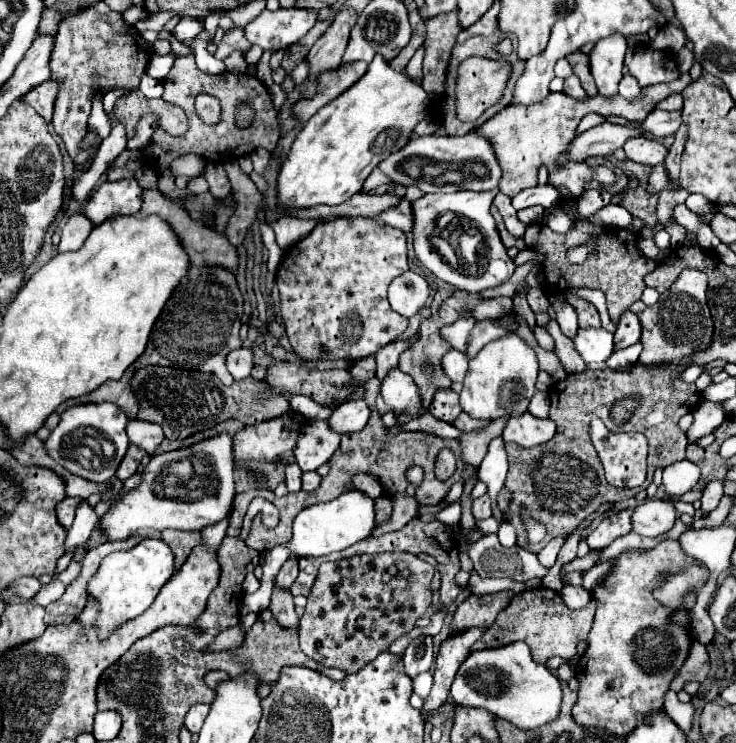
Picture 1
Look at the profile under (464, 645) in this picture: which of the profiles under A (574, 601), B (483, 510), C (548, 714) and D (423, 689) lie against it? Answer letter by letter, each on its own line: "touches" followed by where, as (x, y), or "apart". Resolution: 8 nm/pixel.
A: apart
B: apart
C: touches (457, 671)
D: touches (431, 684)

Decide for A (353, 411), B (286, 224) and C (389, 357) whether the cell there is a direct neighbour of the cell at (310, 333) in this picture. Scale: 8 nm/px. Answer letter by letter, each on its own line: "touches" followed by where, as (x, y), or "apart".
A: apart
B: touches (304, 236)
C: touches (386, 345)

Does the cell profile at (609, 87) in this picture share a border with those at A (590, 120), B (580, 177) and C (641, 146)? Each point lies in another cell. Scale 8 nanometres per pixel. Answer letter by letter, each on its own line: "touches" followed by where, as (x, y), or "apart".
A: apart
B: touches (606, 94)
C: apart

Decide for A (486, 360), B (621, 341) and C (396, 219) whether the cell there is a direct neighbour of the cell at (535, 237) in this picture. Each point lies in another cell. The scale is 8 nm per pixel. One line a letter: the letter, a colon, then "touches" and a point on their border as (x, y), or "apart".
A: apart
B: touches (620, 316)
C: apart

